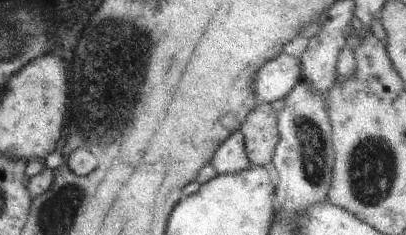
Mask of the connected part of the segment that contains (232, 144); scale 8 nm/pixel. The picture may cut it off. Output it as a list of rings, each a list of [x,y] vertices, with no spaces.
[[[235,130],[218,148],[211,164],[219,175],[238,174],[248,170],[252,163],[245,153],[241,130]]]

